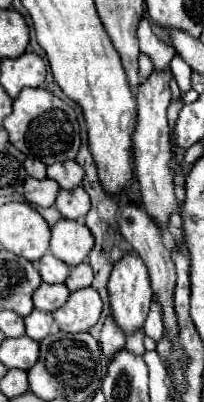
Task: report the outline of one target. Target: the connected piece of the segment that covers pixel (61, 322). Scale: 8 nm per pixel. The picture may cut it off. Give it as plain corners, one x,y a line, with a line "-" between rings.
86,287
70,293
70,299
53,313
53,318
62,331
80,333
96,325
100,313
102,313
100,295
92,287

